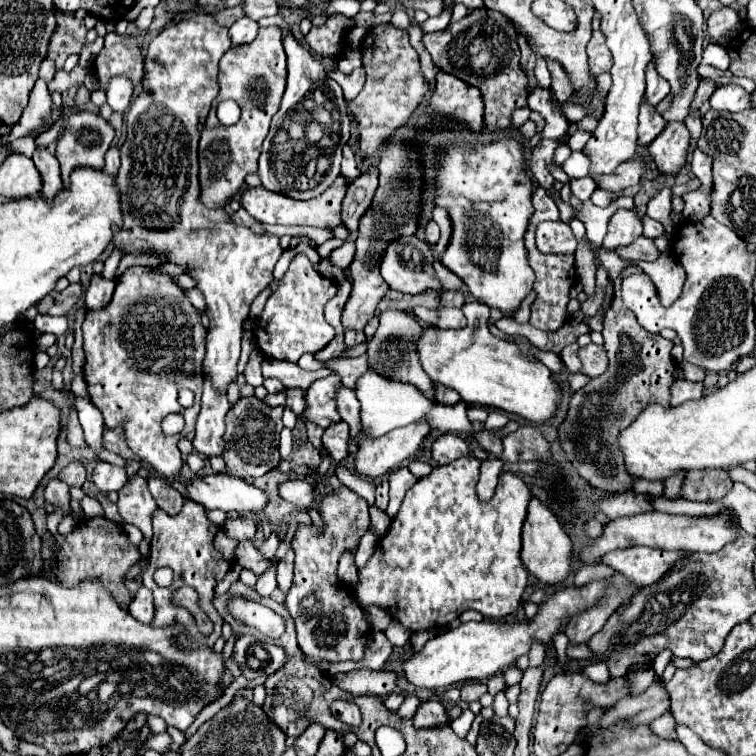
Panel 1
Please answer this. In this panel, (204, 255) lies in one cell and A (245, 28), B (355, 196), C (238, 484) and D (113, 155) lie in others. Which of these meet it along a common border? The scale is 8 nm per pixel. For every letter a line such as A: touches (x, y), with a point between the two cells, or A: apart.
A: touches (229, 37)
B: apart
C: apart
D: touches (120, 161)

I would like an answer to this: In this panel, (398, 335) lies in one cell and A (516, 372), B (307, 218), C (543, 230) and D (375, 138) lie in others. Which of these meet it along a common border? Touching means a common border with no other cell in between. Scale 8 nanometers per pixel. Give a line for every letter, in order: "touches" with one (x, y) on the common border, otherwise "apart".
A: touches (419, 358)
B: apart
C: apart
D: apart

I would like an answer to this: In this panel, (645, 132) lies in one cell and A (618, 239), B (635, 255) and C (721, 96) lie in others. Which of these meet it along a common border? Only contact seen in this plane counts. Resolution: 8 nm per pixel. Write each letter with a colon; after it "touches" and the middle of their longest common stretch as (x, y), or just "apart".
A: apart
B: apart
C: apart

